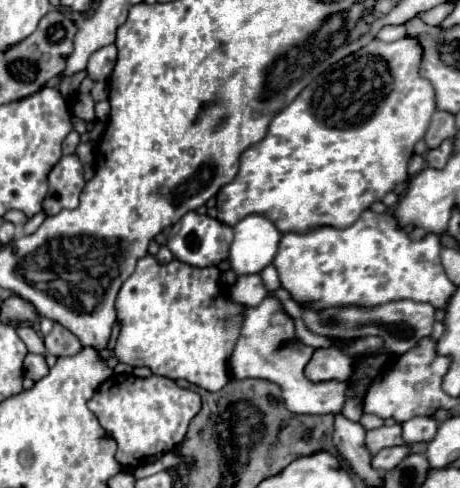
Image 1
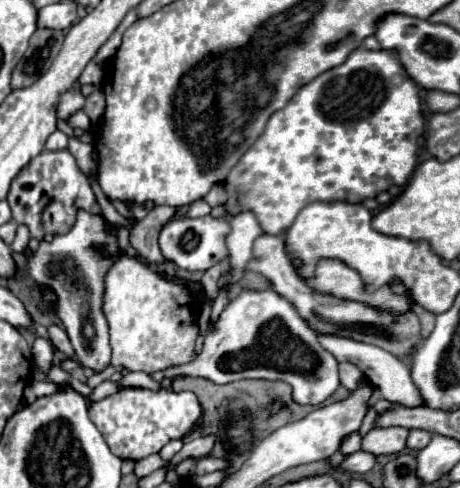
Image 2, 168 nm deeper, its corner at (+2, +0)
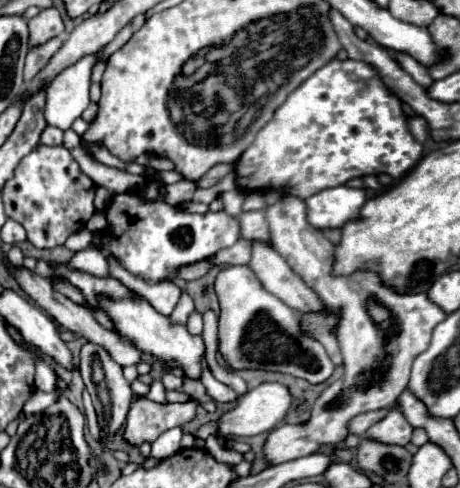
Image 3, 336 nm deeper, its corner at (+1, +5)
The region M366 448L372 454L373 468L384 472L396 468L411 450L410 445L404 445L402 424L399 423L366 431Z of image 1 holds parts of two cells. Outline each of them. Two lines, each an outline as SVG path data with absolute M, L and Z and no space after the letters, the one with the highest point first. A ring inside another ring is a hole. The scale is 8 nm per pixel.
M402 424L382 425L379 428L374 428L374 430L366 431L366 448L372 455L378 454L384 448L402 445L404 445Z
M410 445L393 446L392 448L384 448L378 454L372 455L371 464L376 470L388 472L396 468L401 460L404 460L410 453Z

